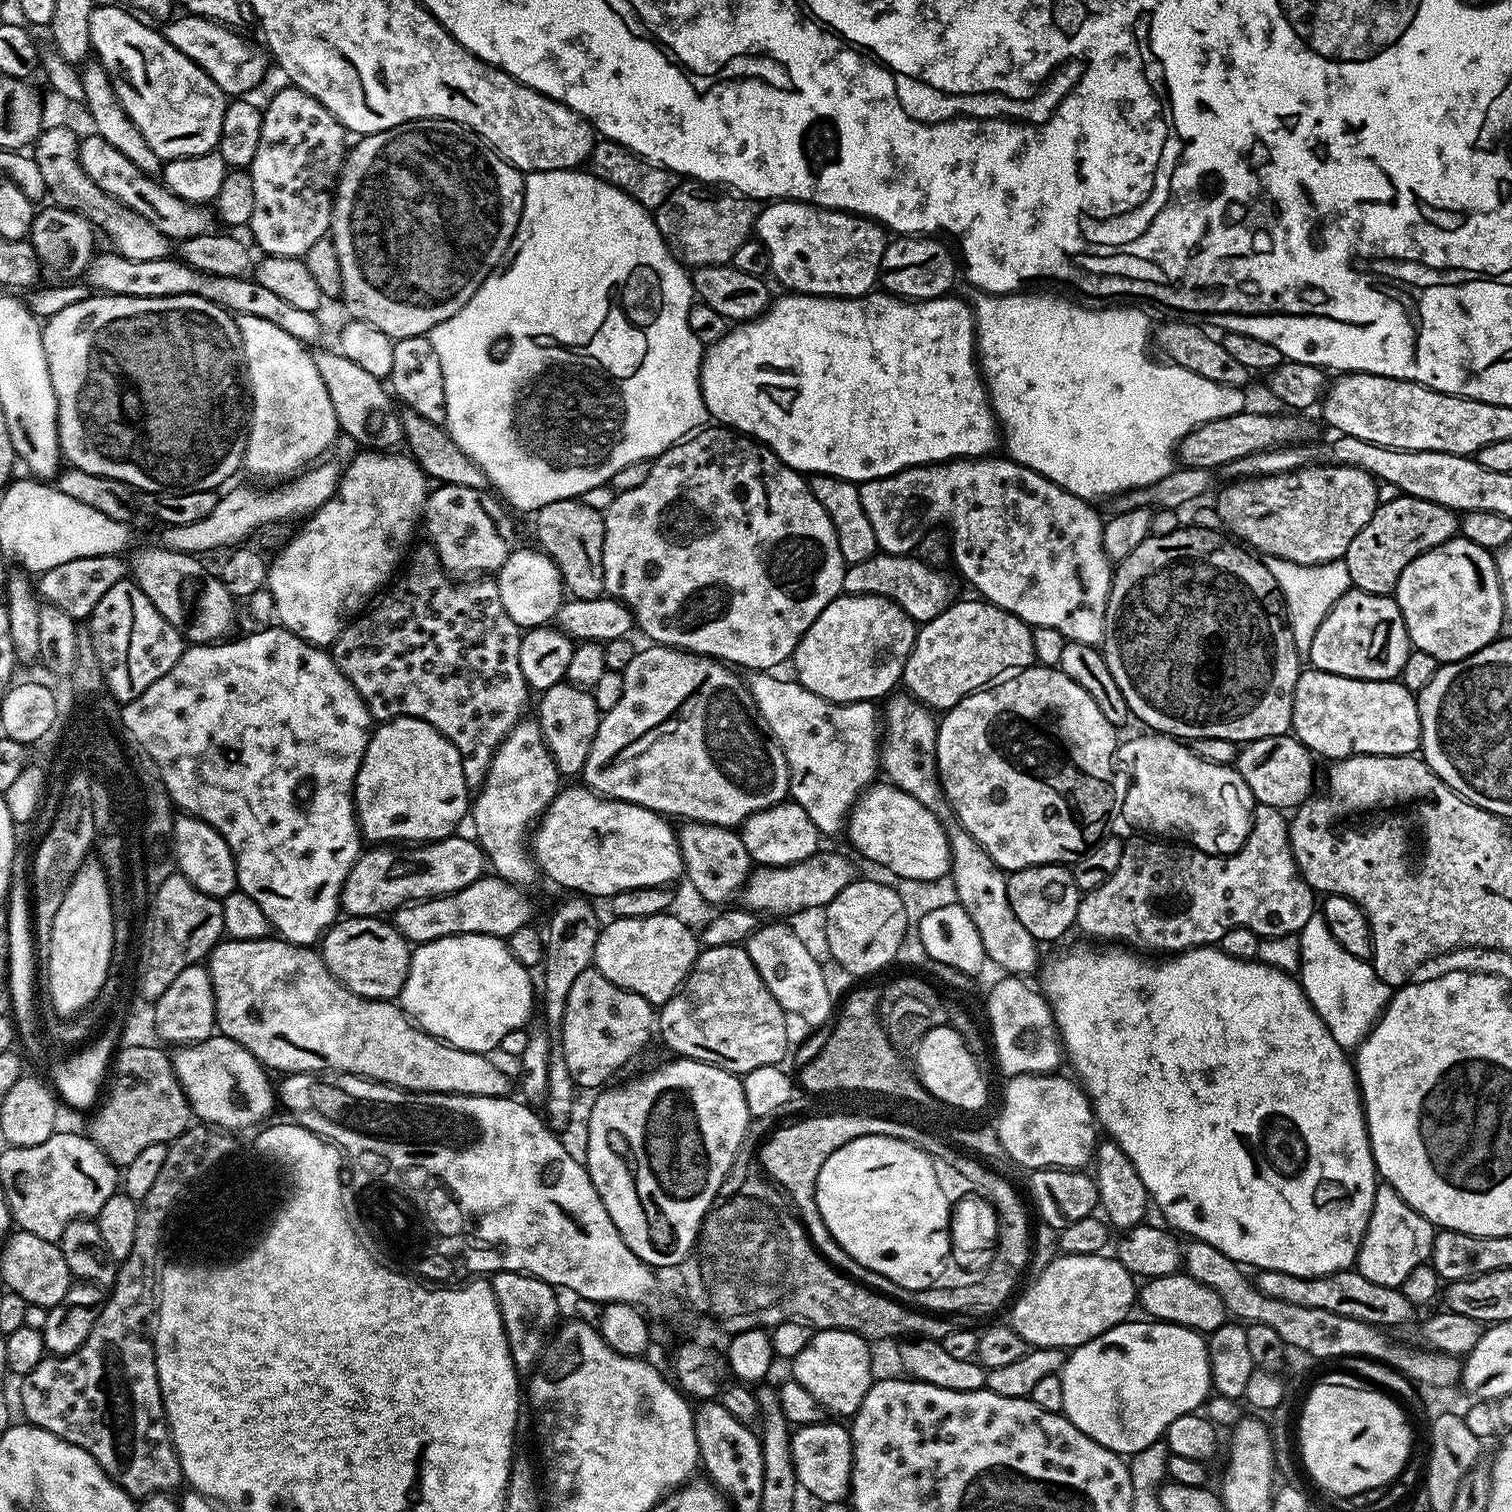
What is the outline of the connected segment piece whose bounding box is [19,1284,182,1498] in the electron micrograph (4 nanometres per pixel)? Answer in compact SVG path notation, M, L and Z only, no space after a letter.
M122 1284L111 1285L100 1317L94 1322L94 1330L90 1330L90 1338L86 1338L86 1342L69 1356L49 1355L19 1381L23 1419L86 1450L106 1475L133 1498L143 1498L155 1492L172 1492L182 1484L180 1459L172 1447L172 1434L164 1414L156 1369L154 1317L158 1311L159 1290L160 1286L122 1288Z

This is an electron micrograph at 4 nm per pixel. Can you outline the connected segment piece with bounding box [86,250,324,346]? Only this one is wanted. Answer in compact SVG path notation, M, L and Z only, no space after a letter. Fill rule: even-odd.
M108 250L105 256L97 255L88 265L86 280L93 289L114 296L137 296L138 298L162 298L163 296L201 296L210 302L220 304L233 314L263 318L266 322L274 322L274 326L282 326L286 334L298 338L305 346L316 346L323 334L320 316L310 310L298 310L298 306L290 306L290 302L273 294L267 286L262 286L255 278L243 276L210 276L176 258L151 260L150 262L134 262L125 256Z

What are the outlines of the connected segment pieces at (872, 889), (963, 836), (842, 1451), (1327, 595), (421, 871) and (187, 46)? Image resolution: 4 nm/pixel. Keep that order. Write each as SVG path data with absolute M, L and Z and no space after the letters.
M854 878L844 887L827 908L823 909L824 940L828 943L828 952L852 976L872 976L880 972L888 963L892 964L898 954L898 948L905 936L909 935L910 919L904 901L900 899L895 887L880 880L860 880Z
M949 823L947 829L952 851L950 884L953 889L956 887L955 903L960 904L974 922L974 927L982 938L987 959L992 964L996 963L1001 968L1001 973L1027 977L1029 975L1027 972L1034 971L1036 963L1040 960L1040 952L1036 949L1039 948L1038 941L1014 915L1014 910L1008 901L1008 876L961 824Z
M828 1423L805 1424L791 1433L793 1466L797 1482L810 1490L811 1494L820 1499L824 1506L836 1504L839 1500L847 1501L852 1487L852 1433L845 1425L843 1428L840 1424Z
M1277 556L1269 557L1266 566L1270 574L1274 575L1274 580L1284 597L1286 619L1294 638L1295 649L1301 656L1306 656L1326 614L1333 608L1338 598L1352 588L1349 567L1342 558L1331 560L1330 563L1300 564Z
M453 834L431 844L372 846L361 851L340 891L340 906L350 916L392 914L412 901L449 895L485 875L486 857L475 839Z
M191 14L180 15L184 16L177 15L165 23L169 23L168 25L163 25L164 36L170 46L174 46L174 50L182 50L182 54L186 54L190 62L197 64L224 91L225 97L243 97L250 94L246 92L254 91L263 82L264 75L268 72L268 64L270 68L270 56L259 43L251 44L237 29L227 28L213 20Z

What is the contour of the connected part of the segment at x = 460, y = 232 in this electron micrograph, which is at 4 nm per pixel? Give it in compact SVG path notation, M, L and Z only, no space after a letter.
M415 120L390 130L382 130L378 134L359 137L355 142L357 144L353 148L351 145L347 149L344 167L340 170L332 201L330 229L330 239L338 250L338 266L342 266L340 296L344 300L344 308L351 319L378 326L378 330L382 330L382 334L386 334L393 342L411 336L427 336L434 326L438 326L438 322L446 322L446 318L458 314L458 310L462 310L462 306L474 298L484 279L494 269L501 267L502 261L509 255L524 209L525 173L502 159L477 132L471 132L466 126L449 120Z

